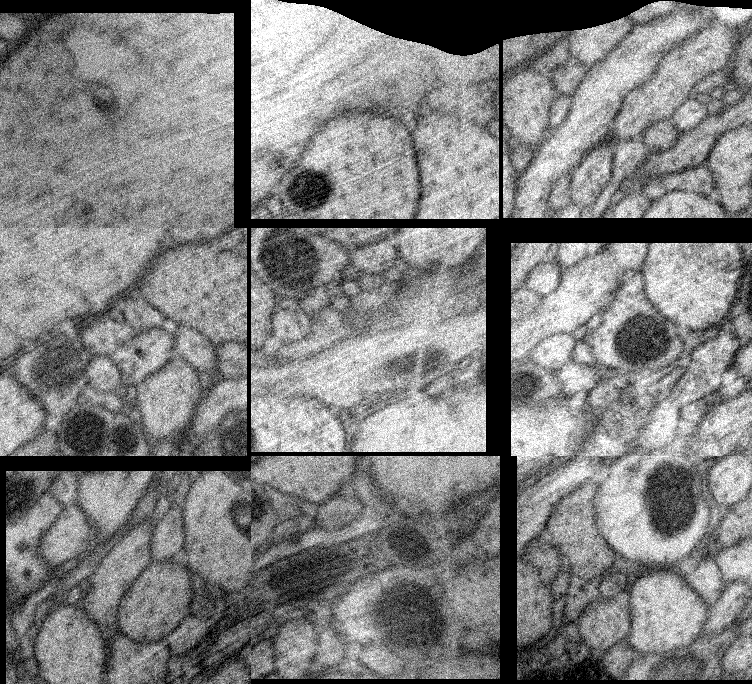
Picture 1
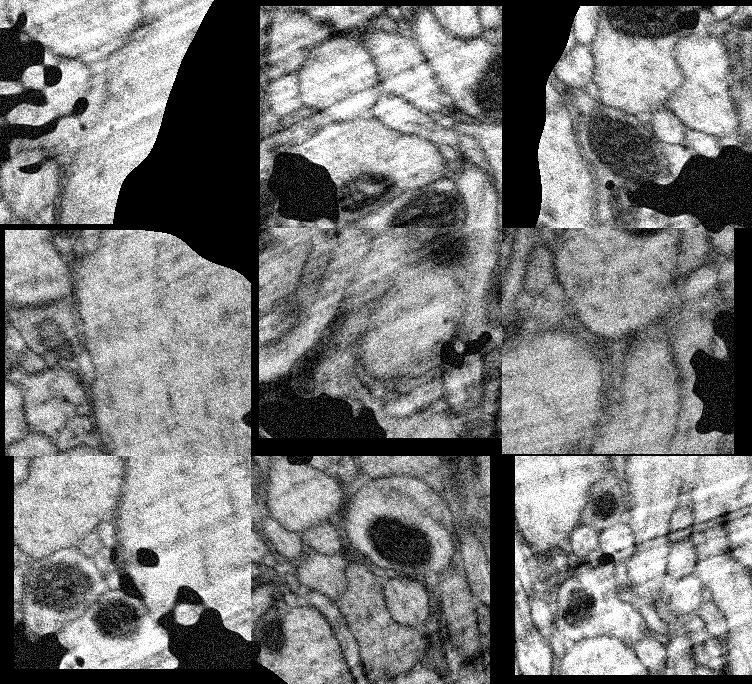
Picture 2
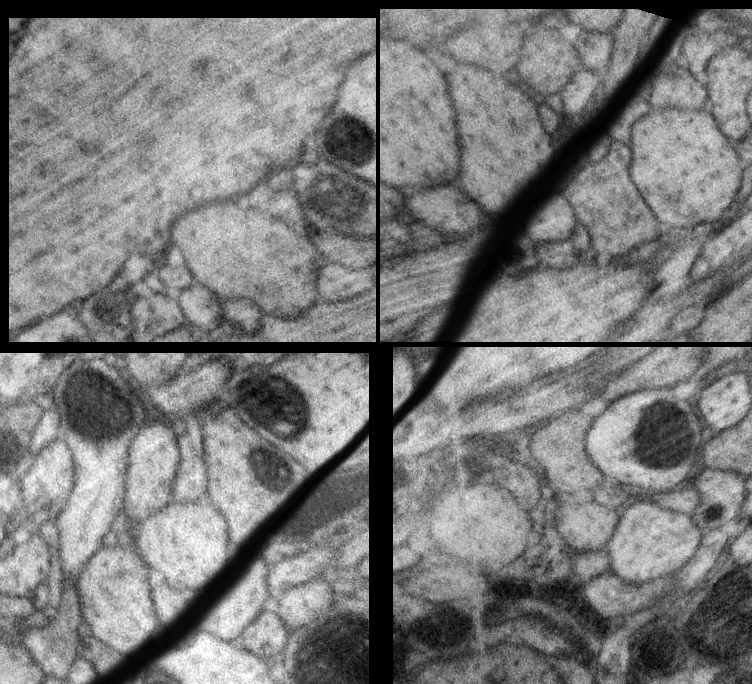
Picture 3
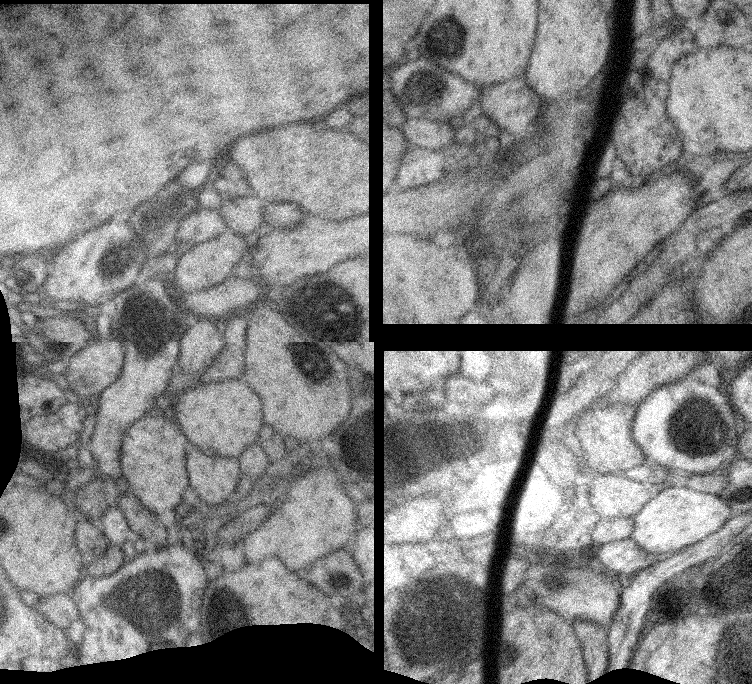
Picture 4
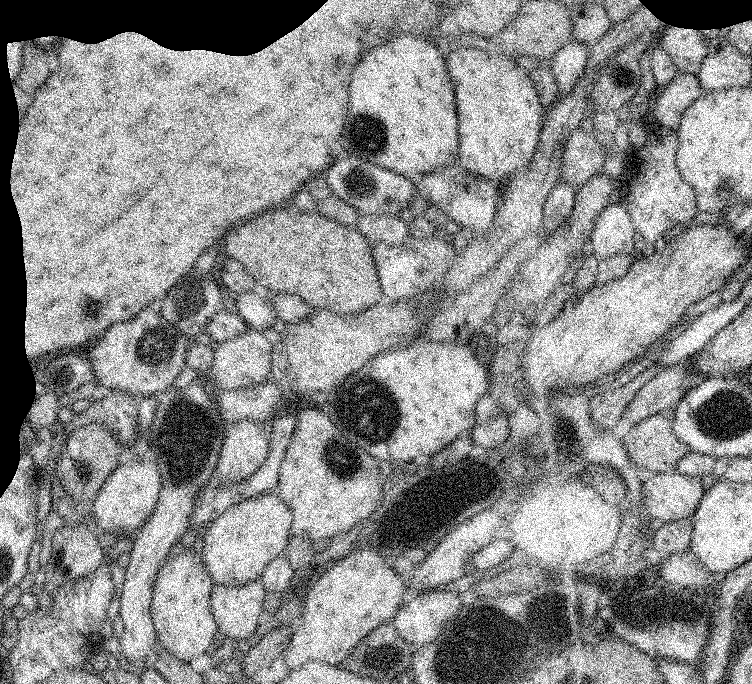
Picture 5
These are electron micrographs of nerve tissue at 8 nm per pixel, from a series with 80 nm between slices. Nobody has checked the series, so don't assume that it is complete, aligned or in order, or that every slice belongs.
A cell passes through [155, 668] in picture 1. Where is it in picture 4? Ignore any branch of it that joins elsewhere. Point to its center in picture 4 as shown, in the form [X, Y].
[210, 479]

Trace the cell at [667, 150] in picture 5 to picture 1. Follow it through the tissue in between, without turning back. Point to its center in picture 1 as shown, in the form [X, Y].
[636, 337]

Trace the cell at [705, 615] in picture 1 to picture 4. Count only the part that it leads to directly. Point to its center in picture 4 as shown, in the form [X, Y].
[680, 518]

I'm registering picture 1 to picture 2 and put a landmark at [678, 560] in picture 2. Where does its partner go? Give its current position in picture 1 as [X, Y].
[541, 283]

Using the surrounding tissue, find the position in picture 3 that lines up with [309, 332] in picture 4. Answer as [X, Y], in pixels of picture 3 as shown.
[268, 427]

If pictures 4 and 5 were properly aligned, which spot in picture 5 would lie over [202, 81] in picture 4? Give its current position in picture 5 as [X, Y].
[176, 180]

